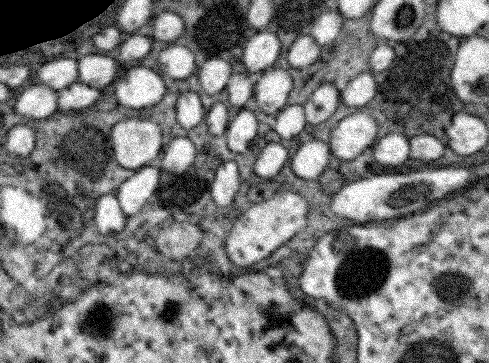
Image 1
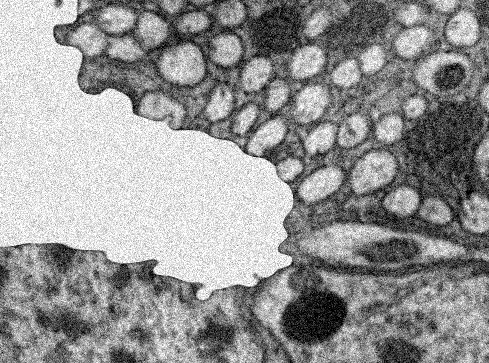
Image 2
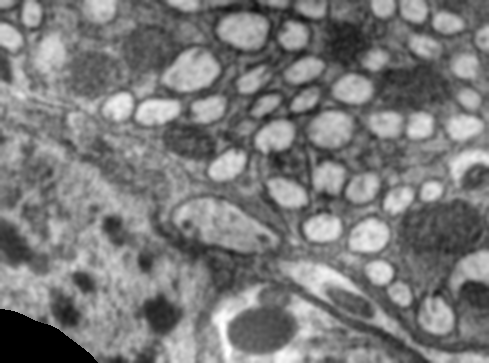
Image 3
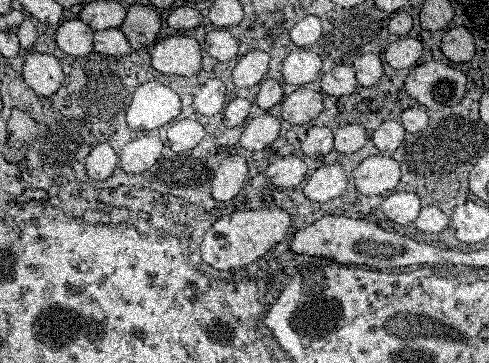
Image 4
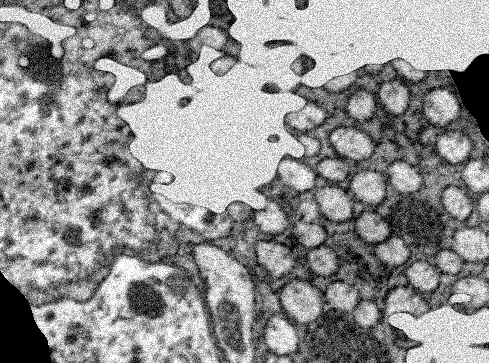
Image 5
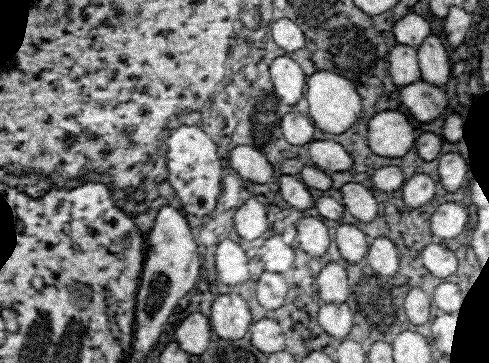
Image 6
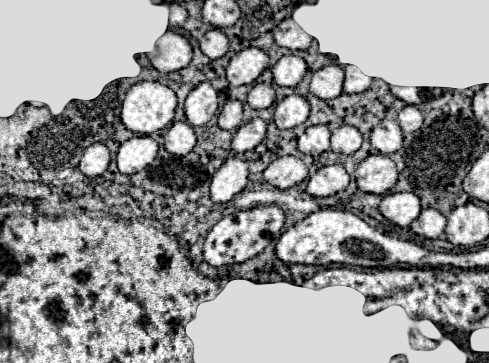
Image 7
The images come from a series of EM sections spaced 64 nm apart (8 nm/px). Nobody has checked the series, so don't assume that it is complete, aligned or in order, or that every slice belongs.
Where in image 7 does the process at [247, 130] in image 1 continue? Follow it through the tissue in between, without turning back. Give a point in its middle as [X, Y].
[247, 138]

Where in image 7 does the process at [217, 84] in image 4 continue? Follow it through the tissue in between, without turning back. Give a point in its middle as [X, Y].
[202, 105]

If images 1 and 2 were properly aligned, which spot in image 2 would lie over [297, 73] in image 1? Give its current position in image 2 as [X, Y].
[338, 91]

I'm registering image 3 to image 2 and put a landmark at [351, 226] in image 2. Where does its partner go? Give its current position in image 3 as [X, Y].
[335, 272]

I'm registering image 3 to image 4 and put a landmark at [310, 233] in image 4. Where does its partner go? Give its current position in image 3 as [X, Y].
[290, 261]

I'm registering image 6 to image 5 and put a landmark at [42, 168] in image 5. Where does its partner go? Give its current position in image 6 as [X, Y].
[74, 70]

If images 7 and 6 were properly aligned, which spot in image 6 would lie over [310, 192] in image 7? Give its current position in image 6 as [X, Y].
[223, 243]

